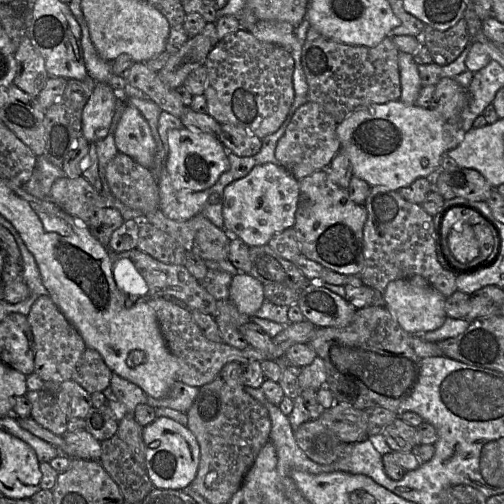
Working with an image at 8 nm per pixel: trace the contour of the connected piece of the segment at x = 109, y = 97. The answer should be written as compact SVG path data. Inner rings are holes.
M97 83L82 112L82 135L89 142L104 139L118 106L116 92L105 83Z

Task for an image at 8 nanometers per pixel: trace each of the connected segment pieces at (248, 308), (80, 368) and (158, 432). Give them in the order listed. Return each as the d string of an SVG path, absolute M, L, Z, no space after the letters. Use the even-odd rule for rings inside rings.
M248 273L232 276L229 298L242 314L253 316L265 300L263 284Z
M86 347L75 367L72 379L89 394L110 386L113 372L95 349Z
M157 417L143 427L147 475L158 489L182 490L195 479L200 462L200 447L191 430L168 417Z

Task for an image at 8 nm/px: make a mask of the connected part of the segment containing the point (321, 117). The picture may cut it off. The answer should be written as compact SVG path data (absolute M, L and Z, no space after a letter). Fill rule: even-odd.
M307 100L294 112L285 133L279 139L275 157L281 167L298 181L319 170L326 170L334 156L340 151L337 123L316 102Z

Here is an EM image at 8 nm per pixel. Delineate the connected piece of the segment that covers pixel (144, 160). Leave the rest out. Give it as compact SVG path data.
M129 103L122 104L122 114L115 132L115 143L124 153L143 167L152 169L156 142L142 113Z

